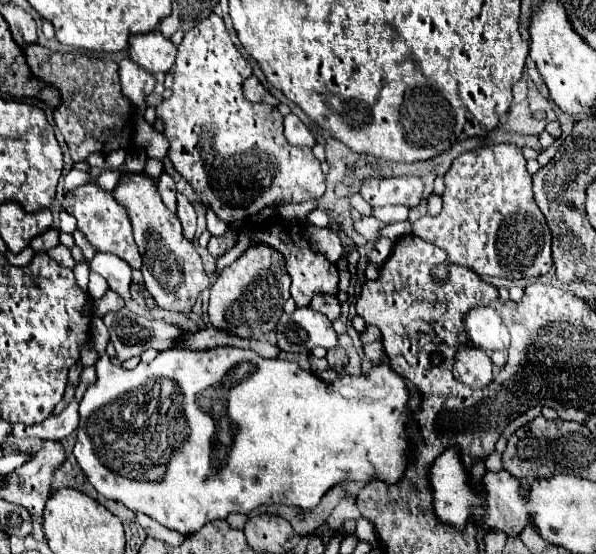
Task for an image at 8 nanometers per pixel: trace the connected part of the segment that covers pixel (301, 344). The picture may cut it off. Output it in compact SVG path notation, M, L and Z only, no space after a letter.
M297 308L291 316L283 316L277 324L277 344L291 354L309 352L315 346L331 350L337 346L337 332L333 324L311 308Z

